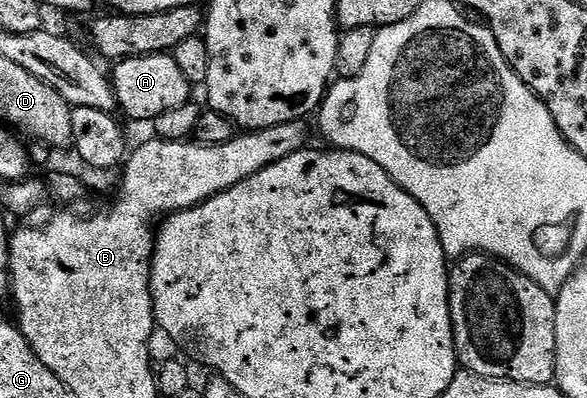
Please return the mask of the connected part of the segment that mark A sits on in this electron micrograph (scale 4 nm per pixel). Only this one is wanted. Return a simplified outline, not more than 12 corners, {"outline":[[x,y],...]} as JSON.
{"outline":[[173,55],[113,65],[119,109],[153,122],[191,103]]}

